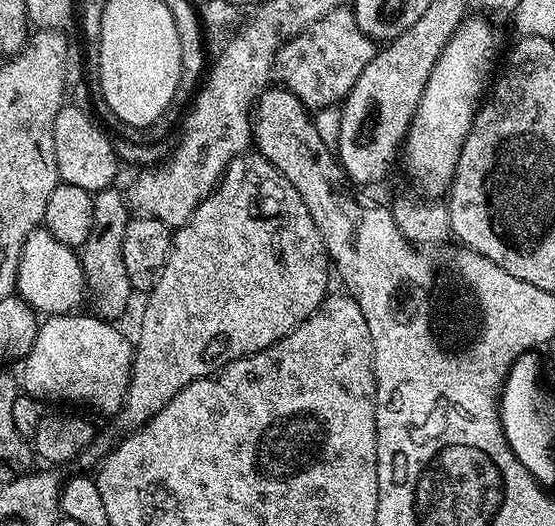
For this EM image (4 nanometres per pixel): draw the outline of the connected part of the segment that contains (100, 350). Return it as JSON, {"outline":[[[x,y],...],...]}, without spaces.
{"outline":[[[71,312],[49,315],[39,325],[30,353],[21,363],[20,390],[43,404],[91,402],[110,416],[117,415],[128,392],[134,346],[117,330],[117,325],[93,313]]]}

